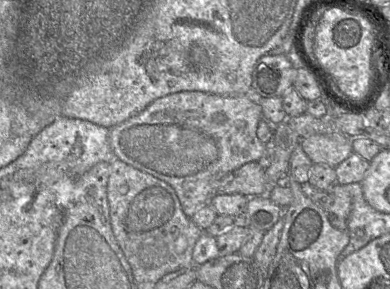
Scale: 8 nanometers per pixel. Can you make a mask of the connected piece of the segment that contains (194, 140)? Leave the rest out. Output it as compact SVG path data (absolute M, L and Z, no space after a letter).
M180 91L165 95L153 101L143 111L126 121L109 129L110 145L114 157L132 167L151 174L154 177L168 183L176 192L184 213L191 218L201 207L209 204L211 198L216 194L216 182L220 181L232 171L242 167L249 162L258 162L265 152L267 146L261 142L257 136L257 127L259 121L263 118L261 105L247 95L223 96L201 91Z

